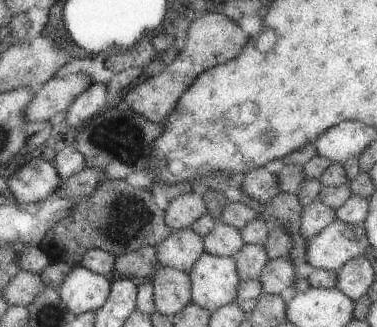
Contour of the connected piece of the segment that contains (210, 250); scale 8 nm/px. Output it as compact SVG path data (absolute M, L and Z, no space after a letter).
M222 221L215 222L214 228L203 236L204 253L219 257L232 257L242 245L240 231Z

